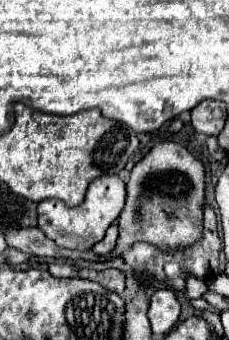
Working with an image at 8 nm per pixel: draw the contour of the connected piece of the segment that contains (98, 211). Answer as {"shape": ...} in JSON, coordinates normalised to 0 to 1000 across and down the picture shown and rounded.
{"shape":[[[441,515],[397,532],[371,568],[371,591],[345,609],[293,609],[275,591],[249,591],[249,585],[179,591],[162,603],[170,674],[188,674],[197,691],[223,697],[258,726],[371,738],[450,703],[467,668],[520,644],[537,603],[546,603],[537,526],[520,515]]]}

